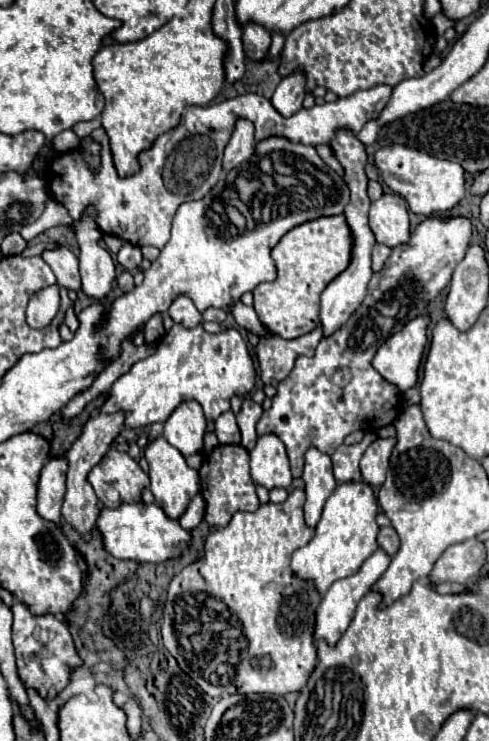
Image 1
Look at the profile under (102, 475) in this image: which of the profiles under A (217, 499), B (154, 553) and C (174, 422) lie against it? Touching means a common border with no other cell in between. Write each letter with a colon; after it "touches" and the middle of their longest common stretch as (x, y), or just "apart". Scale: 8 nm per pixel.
A: apart
B: touches (121, 503)
C: apart

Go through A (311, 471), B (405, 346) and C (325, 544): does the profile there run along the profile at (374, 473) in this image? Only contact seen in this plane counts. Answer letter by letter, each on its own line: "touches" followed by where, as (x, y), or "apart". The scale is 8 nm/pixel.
A: apart
B: apart
C: touches (368, 483)

